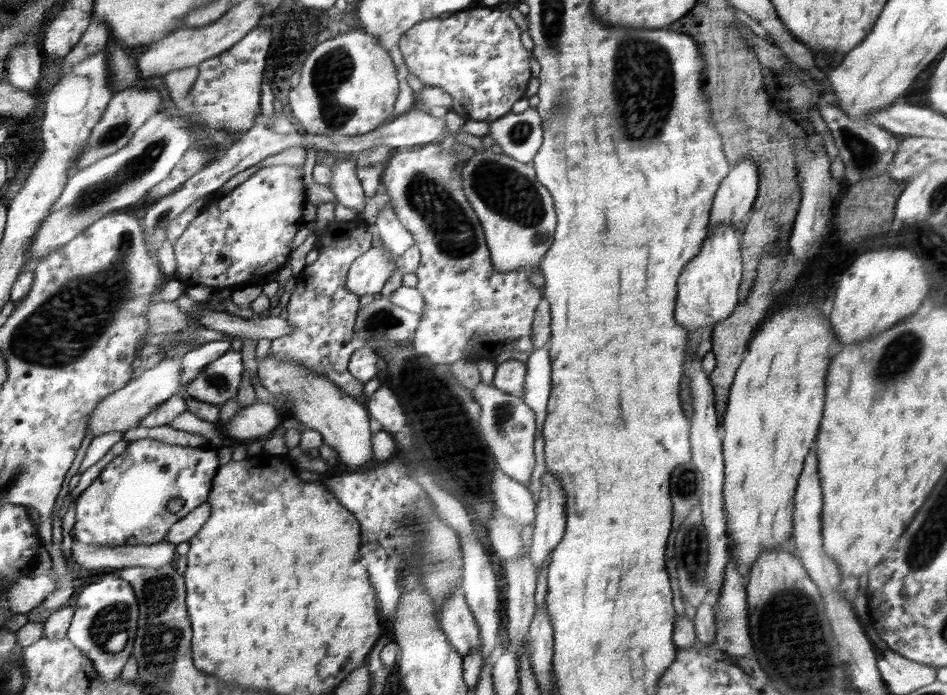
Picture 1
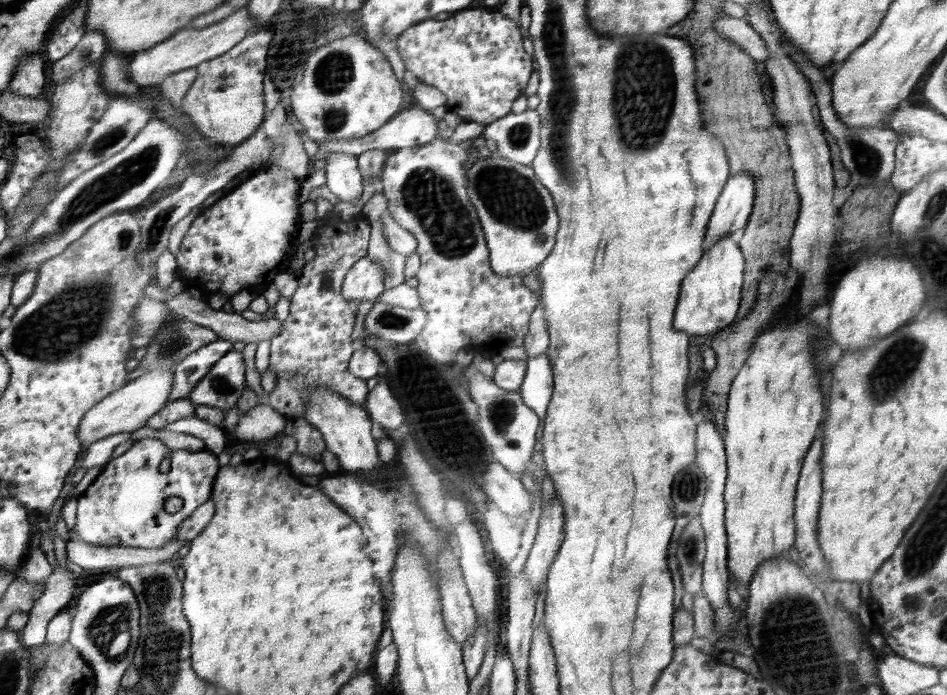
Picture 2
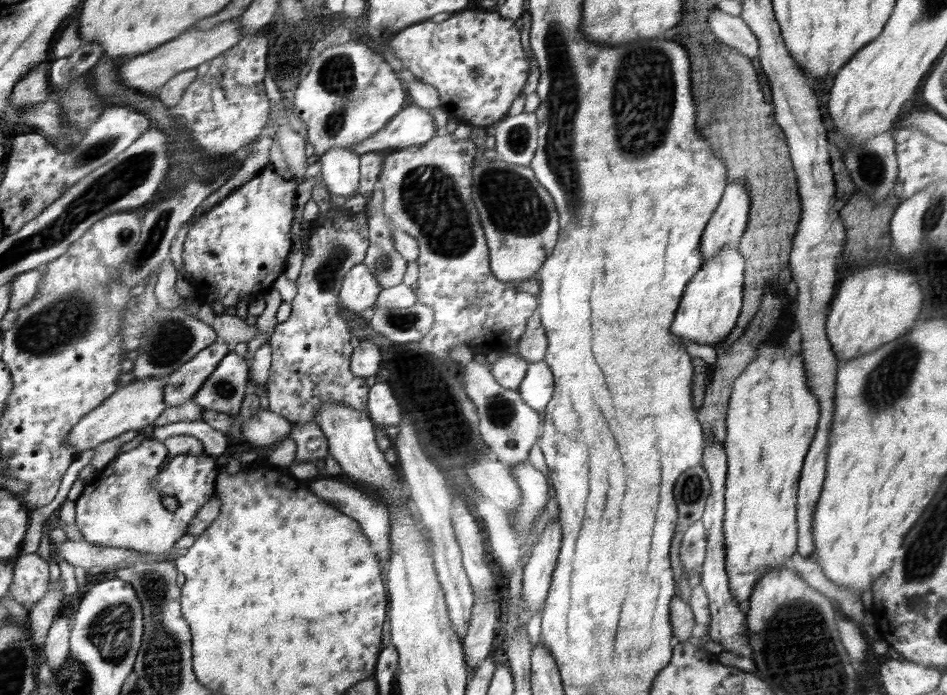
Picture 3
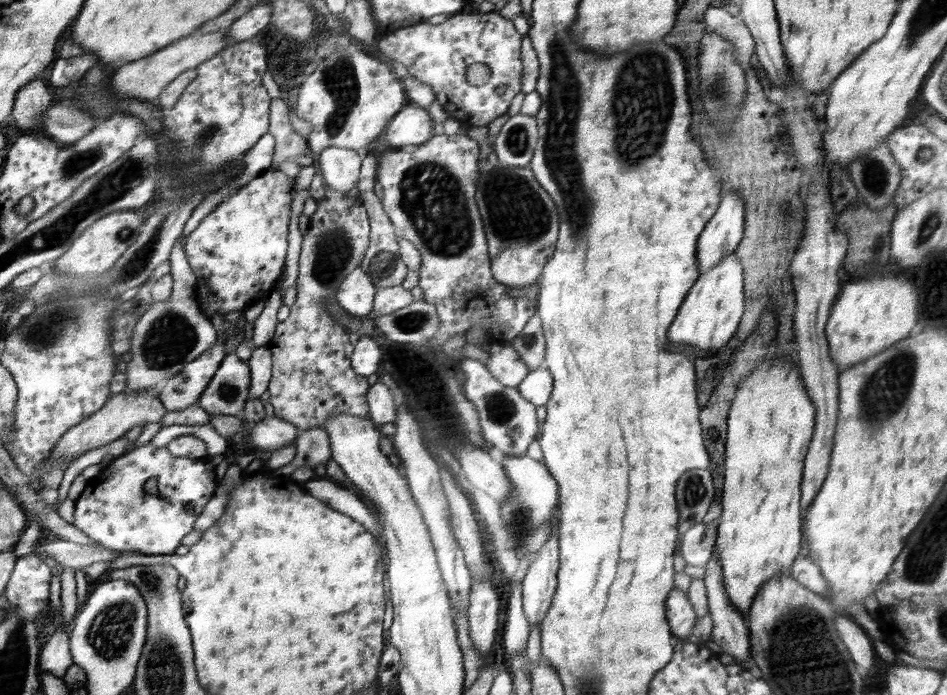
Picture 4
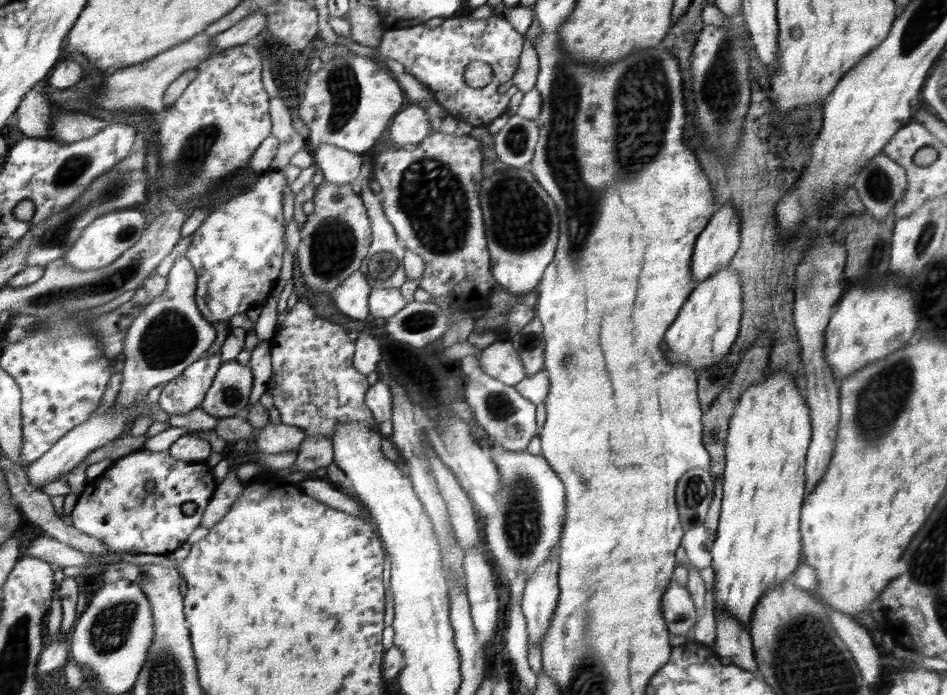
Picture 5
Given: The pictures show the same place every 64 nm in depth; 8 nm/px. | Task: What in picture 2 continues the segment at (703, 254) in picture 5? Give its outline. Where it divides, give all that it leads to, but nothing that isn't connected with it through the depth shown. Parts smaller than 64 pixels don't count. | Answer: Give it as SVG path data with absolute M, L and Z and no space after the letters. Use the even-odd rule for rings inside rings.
M748 171L729 175L729 182L725 184L709 221L704 249L714 246L718 239L724 239L726 235L732 235L736 230L747 227L756 194L756 181Z

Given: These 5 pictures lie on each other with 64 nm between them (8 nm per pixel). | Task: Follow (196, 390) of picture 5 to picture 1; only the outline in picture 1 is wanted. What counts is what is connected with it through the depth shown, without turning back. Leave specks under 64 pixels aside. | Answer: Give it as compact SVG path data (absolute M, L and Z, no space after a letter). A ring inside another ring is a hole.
M232 339L204 343L201 347L186 352L183 358L184 374L182 374L182 389L177 394L187 394L187 388L197 375L208 365L232 350Z

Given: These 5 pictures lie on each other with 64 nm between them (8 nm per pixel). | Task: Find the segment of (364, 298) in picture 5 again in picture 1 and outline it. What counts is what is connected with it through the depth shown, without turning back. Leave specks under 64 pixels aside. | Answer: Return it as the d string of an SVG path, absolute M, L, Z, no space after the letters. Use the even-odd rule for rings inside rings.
M371 246L349 268L348 289L358 297L380 294L397 267L398 264L386 255L382 247Z

